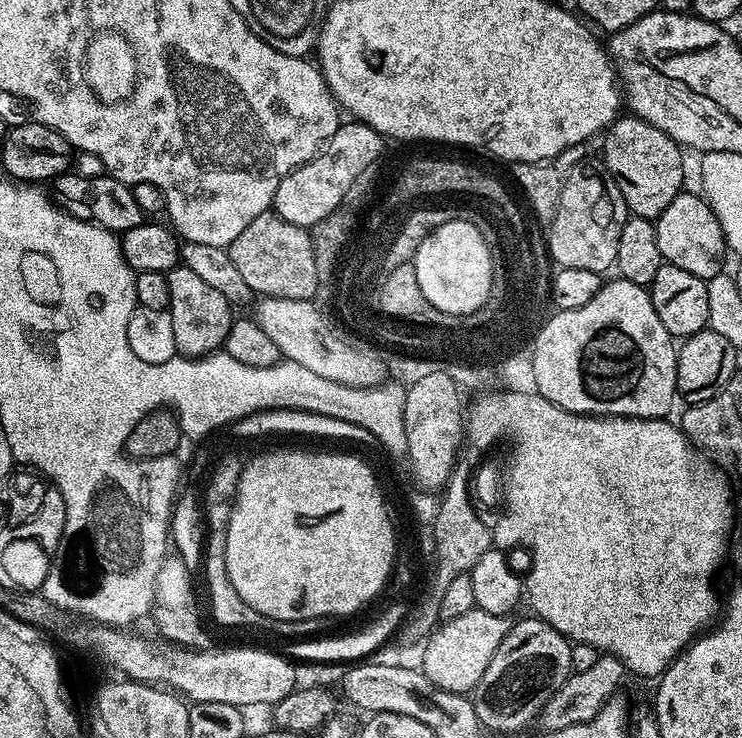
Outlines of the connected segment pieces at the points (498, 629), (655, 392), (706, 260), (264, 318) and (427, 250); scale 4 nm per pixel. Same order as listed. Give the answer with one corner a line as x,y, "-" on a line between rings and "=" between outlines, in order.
474,607
459,618
441,623
429,640
420,661
422,671
435,687
458,693
469,693
485,673
486,666
503,638
512,629
513,621
507,615
487,614
=
615,278
609,282
601,283
598,294
586,302
586,306
578,306
578,310
556,310
548,328
540,336
539,344
536,349
535,391
544,393
550,402
554,402
562,410
567,412
578,412
581,416
633,416
634,418
646,418
647,420
658,420
669,415
668,411
672,408
672,403
678,400
676,391
676,354
677,345
674,337
662,326
662,318
658,318
658,310
654,310
652,293
643,284
635,284
623,278
=
681,191
680,195
674,198
674,202
670,202
670,206
666,206
666,210
662,210
662,214
655,220
658,250
661,261
678,266
678,270
694,274
694,278
708,281
725,271
724,235
722,226
708,201
703,195
696,193
695,196
688,191
=
265,296
259,302
254,319
262,326
266,338
278,346
283,359
298,362
298,366
314,370
321,378
330,378
330,382
342,382
346,386
375,388
385,383
386,361
368,348
355,348
357,345
351,339
331,335
328,327
321,323
320,315
307,304
273,296
=
454,220
438,226
420,243
414,263
418,286
426,294
426,302
434,302
451,312
467,312
475,308
488,291
492,255
482,234
469,221

